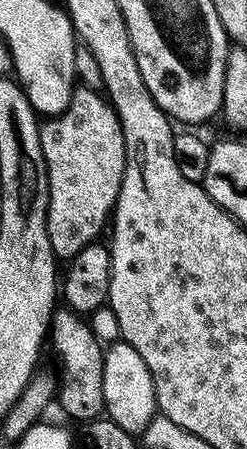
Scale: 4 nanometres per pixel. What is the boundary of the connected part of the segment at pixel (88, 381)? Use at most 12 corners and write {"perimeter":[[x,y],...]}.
{"perimeter":[[55,310],[56,403],[81,421],[105,412],[104,347],[76,311]]}

